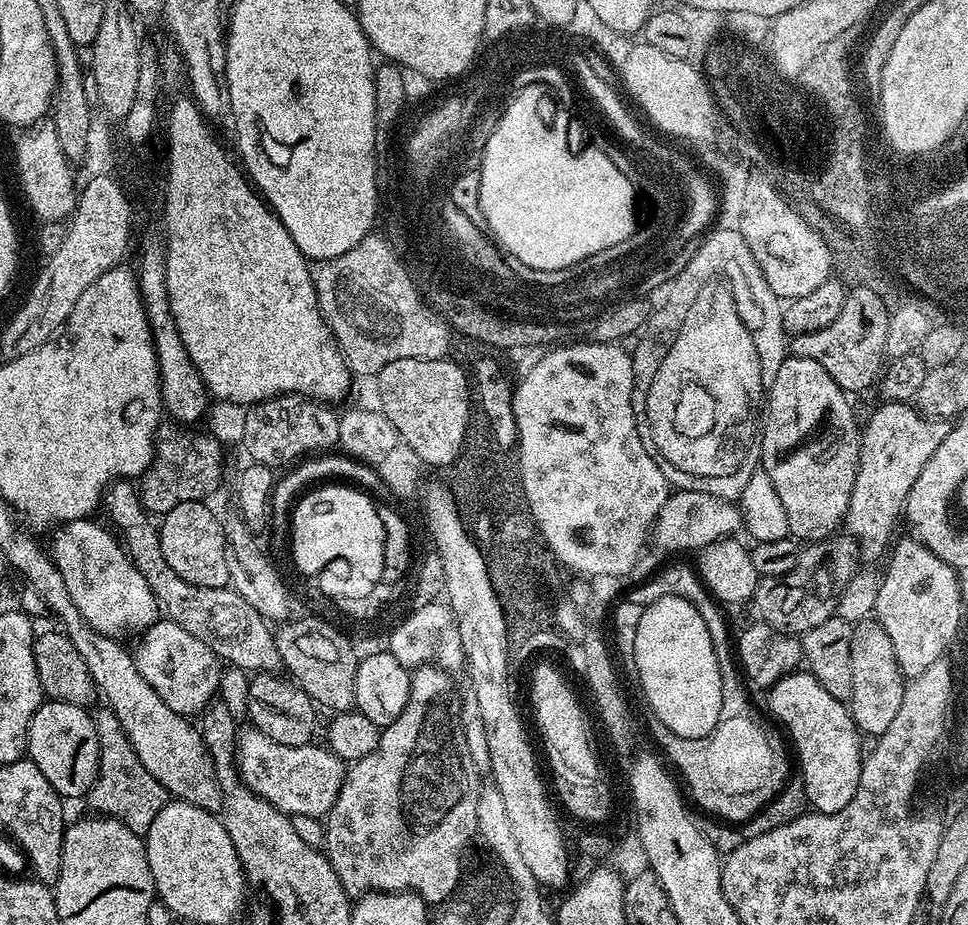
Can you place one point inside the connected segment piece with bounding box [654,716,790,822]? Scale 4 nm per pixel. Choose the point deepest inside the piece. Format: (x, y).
(733, 772)

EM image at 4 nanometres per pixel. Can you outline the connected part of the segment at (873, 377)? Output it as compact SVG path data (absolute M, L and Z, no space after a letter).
M855 287L849 291L846 306L830 326L822 330L807 332L801 336L792 336L790 340L791 355L802 358L814 358L843 392L855 394L864 392L875 385L882 375L880 350L884 343L884 309L872 292L859 291Z

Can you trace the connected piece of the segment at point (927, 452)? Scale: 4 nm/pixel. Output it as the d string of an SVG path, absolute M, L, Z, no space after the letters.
M884 402L881 405L869 418L868 425L865 423L862 428L860 465L843 522L847 535L858 542L859 555L863 559L865 556L868 562L876 562L880 555L885 555L893 539L892 531L899 520L901 523L910 486L918 482L922 466L926 466L934 450L942 446L942 438L946 438L950 427L949 421L931 419L908 402Z

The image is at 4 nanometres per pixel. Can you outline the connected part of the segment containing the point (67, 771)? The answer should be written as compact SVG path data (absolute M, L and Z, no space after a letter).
M45 699L30 722L27 759L42 770L46 782L50 782L62 798L87 794L100 769L96 721L93 713L88 711L87 707L79 704Z

